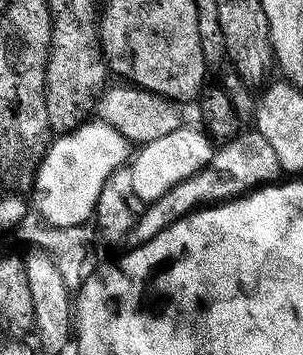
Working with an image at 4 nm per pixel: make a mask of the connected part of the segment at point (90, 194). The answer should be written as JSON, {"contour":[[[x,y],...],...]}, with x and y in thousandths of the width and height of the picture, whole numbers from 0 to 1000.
{"contour":[[[330,338],[284,341],[238,375],[178,386],[102,501],[102,569],[122,577],[139,620],[195,642],[284,634],[310,611],[317,566],[353,501],[429,454],[426,420],[429,397]]]}

